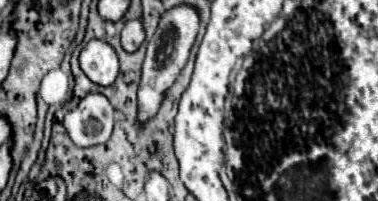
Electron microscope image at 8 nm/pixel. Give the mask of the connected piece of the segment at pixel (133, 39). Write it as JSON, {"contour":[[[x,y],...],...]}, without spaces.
{"contour":[[[128,20],[122,28],[122,48],[126,52],[136,52],[138,46],[144,42],[144,26],[140,20]]]}

